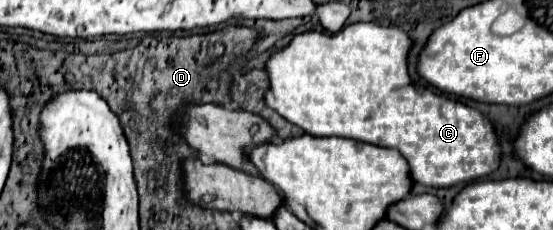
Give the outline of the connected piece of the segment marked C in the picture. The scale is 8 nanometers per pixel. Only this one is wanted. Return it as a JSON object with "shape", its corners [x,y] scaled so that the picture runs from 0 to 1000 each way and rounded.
{"shape":[[[680,100],[626,109],[608,152],[575,135],[539,143],[528,187],[514,222],[495,230],[481,283],[488,335],[481,448],[564,596],[626,596],[720,648],[741,709],[745,778],[770,813],[796,822],[854,796],[893,752],[904,726],[908,648],[890,526],[857,465],[788,413],[781,387],[759,387],[759,370],[745,352],[734,283],[745,187],[741,152],[723,117],[691,117]]]}

